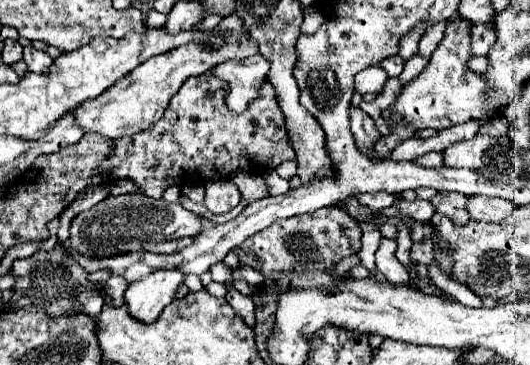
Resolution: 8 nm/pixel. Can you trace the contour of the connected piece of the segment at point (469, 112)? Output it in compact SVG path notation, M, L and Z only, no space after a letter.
M455 17L447 23L445 37L433 51L425 71L407 87L403 87L399 99L391 105L391 111L399 113L411 125L409 127L395 125L391 135L381 137L379 143L375 143L375 155L379 155L381 159L387 159L389 151L393 151L401 141L409 139L419 129L433 127L441 131L445 127L465 123L469 119L487 117L493 113L491 103L489 103L489 93L487 93L489 89L487 79L483 75L469 71L469 65L467 65L469 59L473 57L471 55L471 27L473 23L465 17Z

